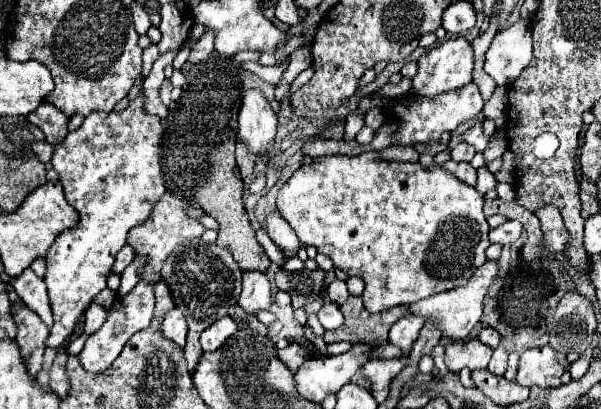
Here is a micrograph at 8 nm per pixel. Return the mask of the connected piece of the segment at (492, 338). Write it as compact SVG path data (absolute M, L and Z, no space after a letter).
M485 326L481 332L479 332L479 340L483 342L483 344L487 344L487 346L491 346L491 348L497 348L497 344L499 344L499 332L497 330L493 330L493 328L489 328L489 326Z

